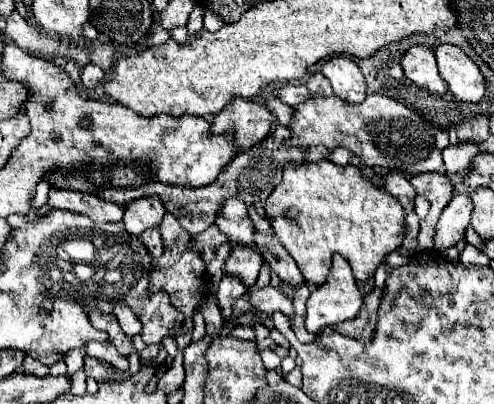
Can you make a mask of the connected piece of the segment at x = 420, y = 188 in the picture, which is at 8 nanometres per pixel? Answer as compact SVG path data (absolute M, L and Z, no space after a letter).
M429 172L429 174L407 176L407 180L415 186L417 192L423 192L425 198L431 202L431 210L429 210L427 218L423 220L423 230L425 228L433 230L441 212L445 210L445 206L449 204L451 196L453 196L453 186L451 186L449 178L439 172Z

